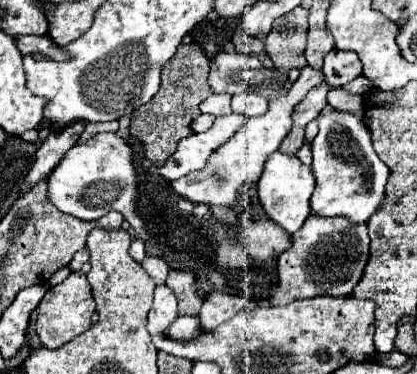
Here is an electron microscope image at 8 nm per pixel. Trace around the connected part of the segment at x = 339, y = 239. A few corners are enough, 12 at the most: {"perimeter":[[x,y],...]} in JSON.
{"perimeter":[[309,216],[269,304],[353,294],[367,224]]}

